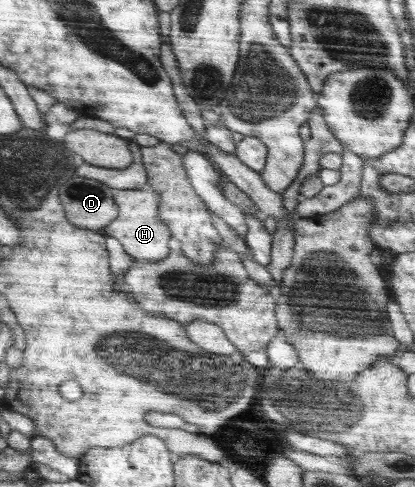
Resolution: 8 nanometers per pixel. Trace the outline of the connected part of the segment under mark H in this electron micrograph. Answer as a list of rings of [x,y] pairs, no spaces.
[[[150,185],[146,188],[133,190],[116,190],[114,198],[119,207],[119,215],[101,231],[104,235],[116,238],[123,245],[124,251],[131,256],[134,262],[158,262],[170,255],[170,230],[160,219],[159,193]]]

